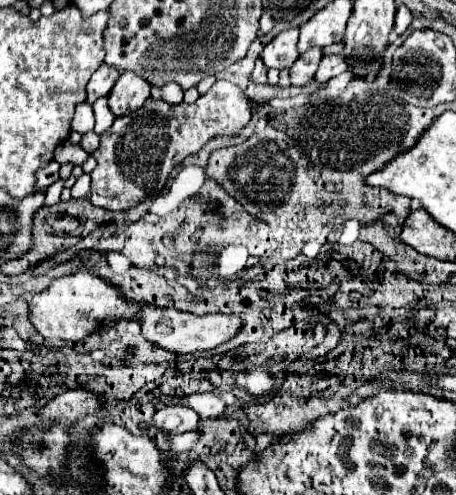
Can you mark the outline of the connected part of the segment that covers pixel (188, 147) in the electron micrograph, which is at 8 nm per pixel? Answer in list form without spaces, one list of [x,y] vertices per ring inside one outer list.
[[[216,80],[210,92],[194,104],[170,106],[164,100],[148,100],[144,108],[114,120],[112,128],[100,136],[100,148],[94,152],[98,166],[92,176],[92,206],[104,210],[130,210],[144,198],[162,194],[170,172],[184,158],[198,154],[216,136],[238,136],[252,120],[248,96],[226,80]]]

